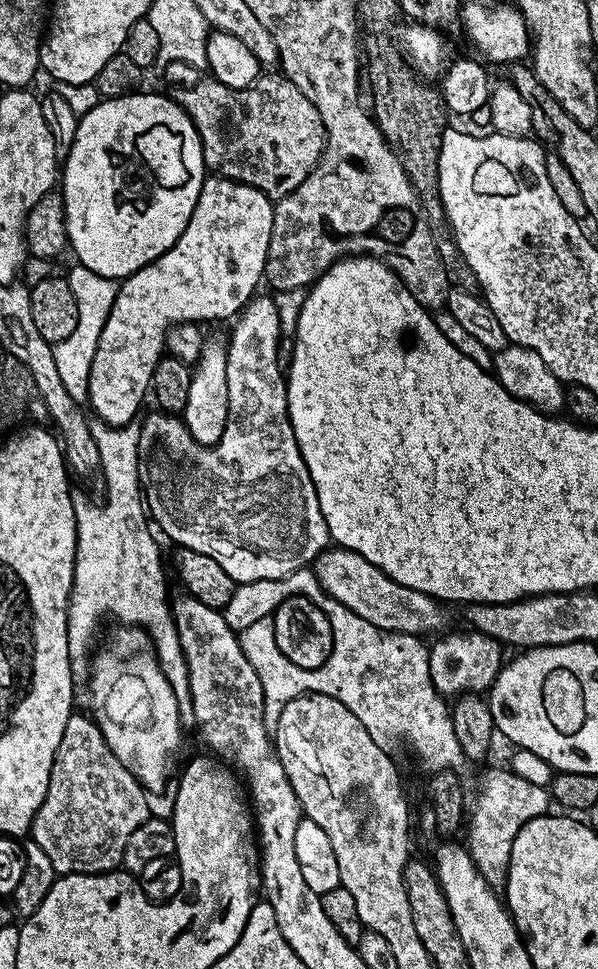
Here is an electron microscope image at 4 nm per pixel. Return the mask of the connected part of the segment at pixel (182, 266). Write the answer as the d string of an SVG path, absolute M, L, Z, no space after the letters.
M215 174L209 175L207 179L205 179L202 190L198 194L198 202L194 206L194 214L190 214L190 222L186 226L186 230L182 230L178 242L174 242L174 246L170 246L170 250L163 252L154 263L142 266L133 276L124 277L122 283L117 287L114 306L106 318L106 326L102 326L102 334L98 338L94 362L90 366L90 374L88 375L88 395L86 400L87 403L92 403L93 410L100 415L97 417L99 417L103 423L109 426L116 426L121 422L132 422L132 419L134 419L133 421L137 419L136 411L139 410L140 403L143 402L144 396L146 400L146 397L149 395L152 387L152 375L158 366L158 362L165 355L168 329L176 324L205 322L204 320L229 319L228 321L231 321L233 317L243 312L244 305L247 304L253 296L257 295L259 288L256 287L261 287L264 278L264 267L266 266L266 254L270 246L273 207L273 201L266 194L262 194L262 190L258 190L249 184L240 184L237 180L228 180L224 176L217 176Z

